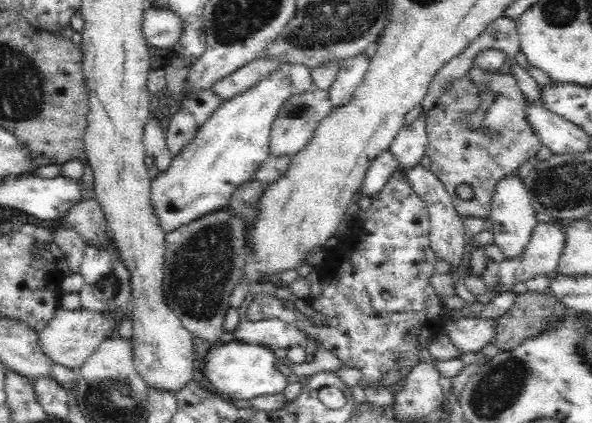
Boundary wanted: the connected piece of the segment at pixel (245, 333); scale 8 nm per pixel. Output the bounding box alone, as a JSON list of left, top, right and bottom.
[230,307,319,355]

